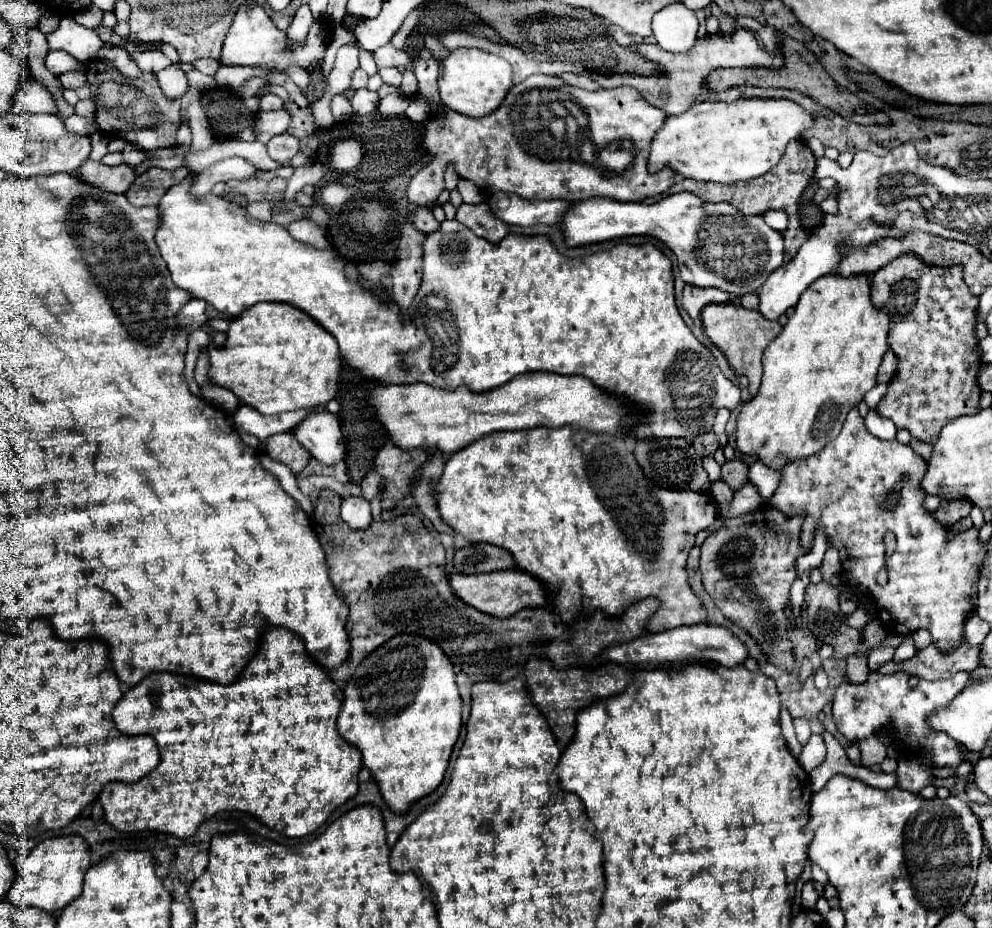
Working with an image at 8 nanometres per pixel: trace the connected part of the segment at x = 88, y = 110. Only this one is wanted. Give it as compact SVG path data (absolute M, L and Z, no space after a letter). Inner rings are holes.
M79 100L77 106L75 106L75 114L79 114L82 117L93 117L95 116L96 105L93 104L93 100Z

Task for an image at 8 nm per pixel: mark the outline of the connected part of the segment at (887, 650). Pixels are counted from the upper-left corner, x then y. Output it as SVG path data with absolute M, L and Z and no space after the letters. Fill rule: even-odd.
M879 644L879 646L875 646L875 648L871 648L869 650L869 654L867 654L867 660L869 660L869 670L877 670L881 664L885 664L885 662L889 662L889 658L893 658L893 654L895 654L895 648L891 648L889 644Z

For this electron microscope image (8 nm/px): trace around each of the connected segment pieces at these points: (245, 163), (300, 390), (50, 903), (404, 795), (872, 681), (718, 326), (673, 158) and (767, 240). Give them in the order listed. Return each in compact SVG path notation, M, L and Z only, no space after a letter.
M245 158L221 160L197 176L197 180L193 184L193 194L195 196L207 194L215 182L227 182L227 180L253 182L253 180L259 180L259 174L265 174L265 172L269 172L269 170L261 170Z
M259 302L231 322L223 346L217 346L213 342L214 331L209 336L212 340L207 346L211 360L211 382L235 392L243 404L253 406L261 414L281 414L299 408L325 406L337 394L339 372L343 366L337 340L297 306L285 302Z
M59 836L39 842L29 854L25 854L25 858L15 858L13 865L17 876L7 892L9 902L15 902L15 906L35 906L47 912L61 912L81 894L83 876L91 866L91 852L81 836Z
M397 634L393 636L391 640L387 640L385 644L381 644L377 650L373 650L359 666L357 670L353 672L351 680L347 682L345 690L343 690L343 710L339 712L339 720L337 720L337 728L339 728L339 734L343 734L343 738L347 738L347 742L351 742L353 746L357 746L363 754L363 764L371 770L373 778L377 780L379 784L379 790L385 798L385 802L389 804L389 808L393 812L405 812L409 808L411 802L415 802L417 798L425 796L425 794L431 794L443 780L445 776L445 770L447 770L447 764L449 764L449 756L453 752L453 746L457 742L457 736L459 736L459 728L461 728L461 696L459 696L459 688L457 688L457 682L455 682L455 668L453 668L453 662L443 654L443 650L439 648L439 644L431 642L429 638L425 636L419 636L419 634Z
M871 672L861 684L853 684L845 678L833 698L833 720L837 724L837 730L849 742L859 742L875 736L877 732L885 732L893 738L893 746L897 746L903 754L919 756L927 752L935 768L957 768L965 760L965 754L969 754L969 750L949 738L945 732L933 730L927 718L963 692L969 672L957 672L947 680L935 682L919 678L917 686L913 688L909 686L909 678L911 676L907 672L895 672L887 676Z
M711 304L703 310L701 322L707 338L725 355L737 374L749 378L749 392L757 394L761 384L761 352L782 330L779 322L763 318L757 310L747 310L735 304Z
M739 98L735 102L699 102L683 114L667 116L663 128L655 134L651 142L649 170L657 172L663 166L671 166L675 172L685 178L711 180L711 182L739 182L763 176L769 172L785 154L785 148L791 140L801 140L803 132L815 124L815 118L803 110L793 100L787 98Z
M679 192L655 204L629 204L611 198L585 200L571 206L563 220L563 234L569 246L593 244L633 234L655 236L663 240L677 256L681 278L701 288L719 288L735 296L757 292L769 274L783 264L783 234L769 228L763 216L743 216L731 206L731 218L725 218L719 204L699 200L691 192Z

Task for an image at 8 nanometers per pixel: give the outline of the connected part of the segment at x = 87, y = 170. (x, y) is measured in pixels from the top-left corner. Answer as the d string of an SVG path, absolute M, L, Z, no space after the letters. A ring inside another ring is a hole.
M87 160L79 170L77 176L81 176L81 180L85 182L93 182L91 186L99 186L101 190L107 192L127 192L131 188L131 184L135 182L137 174L135 168L129 164L119 164L119 166L105 166L101 162L93 162Z

